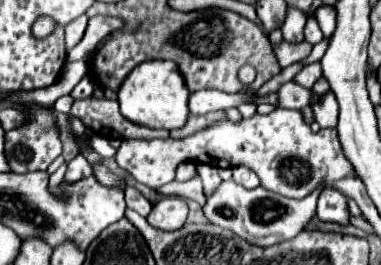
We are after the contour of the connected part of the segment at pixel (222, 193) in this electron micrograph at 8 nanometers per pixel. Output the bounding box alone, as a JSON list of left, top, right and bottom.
[203,181,319,247]

